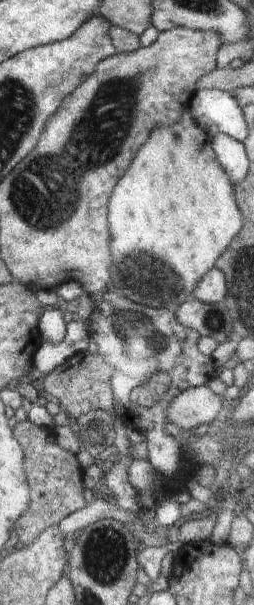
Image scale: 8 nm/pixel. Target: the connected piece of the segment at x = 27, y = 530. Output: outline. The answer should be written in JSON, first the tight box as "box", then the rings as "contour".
{"box":[17,420,88,546],"contour":[[[31,420],[17,423],[17,438],[21,438],[21,446],[25,446],[25,464],[27,464],[27,481],[31,491],[29,510],[17,520],[17,536],[19,546],[31,546],[31,542],[44,532],[51,524],[58,524],[72,512],[85,508],[88,503],[86,491],[82,484],[83,468],[77,455],[62,449],[60,443],[47,427],[35,425]]]}

